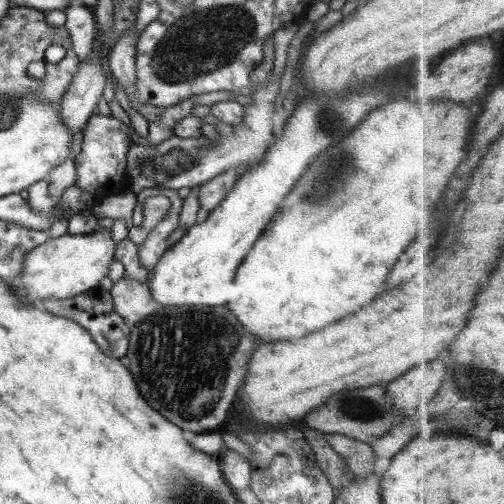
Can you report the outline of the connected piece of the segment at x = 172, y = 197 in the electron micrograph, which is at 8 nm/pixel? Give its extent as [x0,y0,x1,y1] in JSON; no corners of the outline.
[133,185,184,272]

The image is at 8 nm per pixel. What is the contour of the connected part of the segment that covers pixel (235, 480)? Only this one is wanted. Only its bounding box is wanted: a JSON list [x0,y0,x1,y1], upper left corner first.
[217,448,252,490]

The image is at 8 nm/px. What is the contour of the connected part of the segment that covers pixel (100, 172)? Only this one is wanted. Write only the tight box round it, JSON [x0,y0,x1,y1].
[74,114,137,202]

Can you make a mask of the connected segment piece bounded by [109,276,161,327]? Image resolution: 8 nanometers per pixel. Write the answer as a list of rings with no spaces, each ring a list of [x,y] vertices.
[[[128,276],[114,282],[109,291],[116,313],[132,327],[161,306],[158,302],[154,302],[148,283],[142,284]]]

